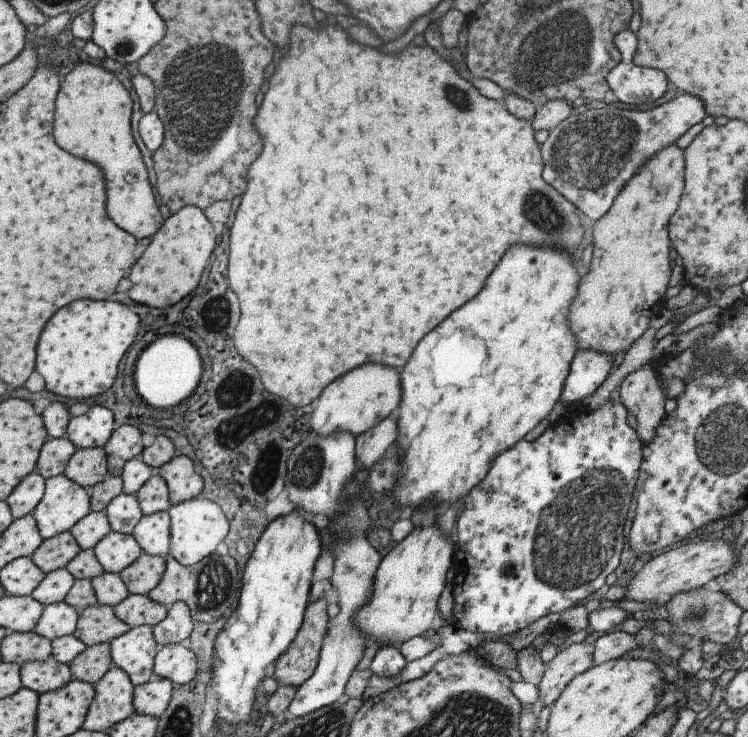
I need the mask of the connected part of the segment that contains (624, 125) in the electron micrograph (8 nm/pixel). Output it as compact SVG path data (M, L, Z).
M681 94L671 102L644 112L615 108L615 104L610 104L569 115L549 129L545 141L539 144L542 179L562 194L571 206L596 221L607 212L615 195L636 168L660 148L675 143L688 128L701 122L705 116L703 104L691 94Z

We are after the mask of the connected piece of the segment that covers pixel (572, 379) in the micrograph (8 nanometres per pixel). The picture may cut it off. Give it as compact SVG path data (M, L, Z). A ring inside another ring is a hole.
M577 349L560 392L562 406L565 403L566 408L581 405L581 400L608 377L612 360L612 356L603 351Z

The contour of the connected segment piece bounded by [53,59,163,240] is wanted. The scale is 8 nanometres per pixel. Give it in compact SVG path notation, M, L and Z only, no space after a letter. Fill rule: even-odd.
M86 59L67 72L58 85L54 101L53 138L57 146L103 168L107 180L107 216L137 240L151 236L163 219L147 181L141 154L129 130L133 104L127 90L115 75Z

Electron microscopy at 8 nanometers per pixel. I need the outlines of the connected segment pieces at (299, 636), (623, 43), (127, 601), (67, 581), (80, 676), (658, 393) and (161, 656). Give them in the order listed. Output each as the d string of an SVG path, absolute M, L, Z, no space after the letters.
M319 597L314 602L308 602L305 607L301 624L291 639L289 646L275 659L273 677L279 685L293 685L296 688L311 676L316 667L320 644L326 631L328 617L325 613L325 599Z
M620 30L612 38L619 51L619 62L606 74L608 88L618 101L631 106L651 104L665 92L665 76L655 68L641 68L632 61L635 36L631 30Z
M128 594L112 607L117 620L127 624L129 628L147 625L155 626L163 620L167 609L153 602L147 595Z
M65 567L44 573L43 580L30 595L43 606L49 603L58 603L64 600L73 581L74 578Z
M108 643L86 647L68 664L73 679L94 685L111 664Z
M645 363L624 376L615 390L615 396L627 409L628 414L635 416L637 436L643 445L648 445L665 414L665 396L652 364Z
M169 643L159 647L155 653L153 675L169 679L173 685L184 685L195 678L196 655L181 643Z

